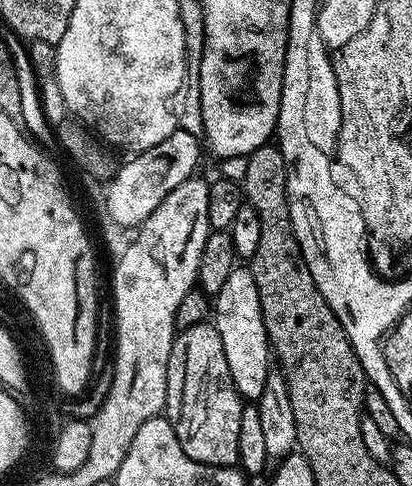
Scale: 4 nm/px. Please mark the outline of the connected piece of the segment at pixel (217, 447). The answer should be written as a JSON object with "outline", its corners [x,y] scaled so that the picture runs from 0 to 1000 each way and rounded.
{"outline":[[[517,660],[471,665],[425,693],[417,724],[422,745],[408,741],[408,753],[422,753],[422,761],[442,761],[432,745],[451,737],[451,835],[442,835],[442,877],[425,885],[437,922],[464,947],[498,959],[575,961],[592,821],[563,782],[563,765],[553,765],[534,683]]]}

